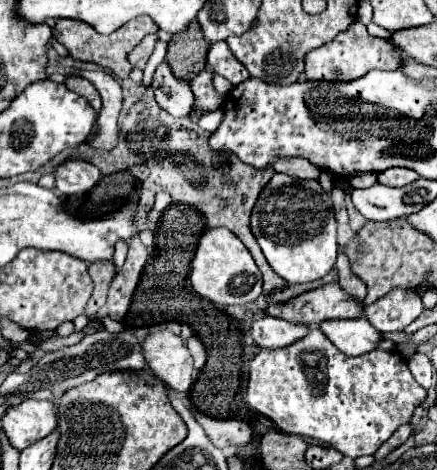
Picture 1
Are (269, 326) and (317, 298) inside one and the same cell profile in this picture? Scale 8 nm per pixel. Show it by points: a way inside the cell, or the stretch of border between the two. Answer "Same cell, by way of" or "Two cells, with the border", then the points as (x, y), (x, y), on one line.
Two cells, with the border (267, 316), (282, 318), (286, 321), (291, 321), (294, 323), (299, 323), (300, 325), (307, 325), (310, 327)

